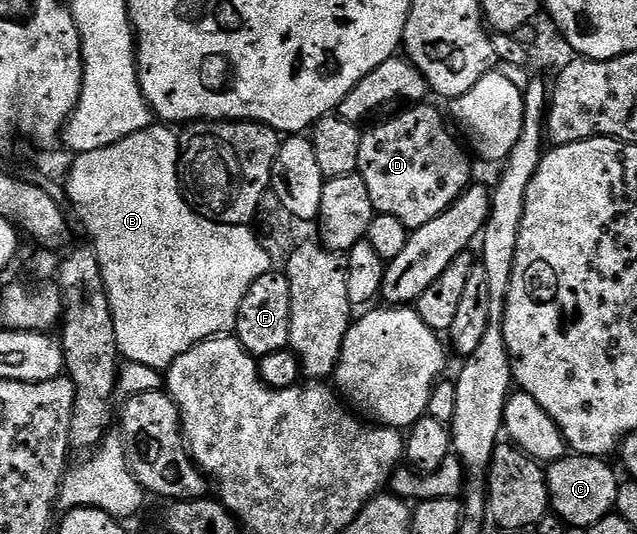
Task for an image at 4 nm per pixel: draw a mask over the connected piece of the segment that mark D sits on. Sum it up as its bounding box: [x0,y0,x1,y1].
[358,106,473,229]

